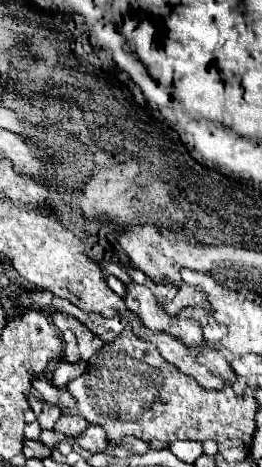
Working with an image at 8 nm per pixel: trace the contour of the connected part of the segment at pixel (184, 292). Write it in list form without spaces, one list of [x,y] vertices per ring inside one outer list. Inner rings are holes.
[[[183,284],[181,288],[179,288],[177,296],[175,296],[171,302],[165,304],[165,310],[171,312],[171,314],[179,314],[183,308],[193,306],[193,304],[203,306],[203,308],[209,308],[209,304],[207,304],[207,300],[205,300],[205,296],[202,292],[193,286]]]

